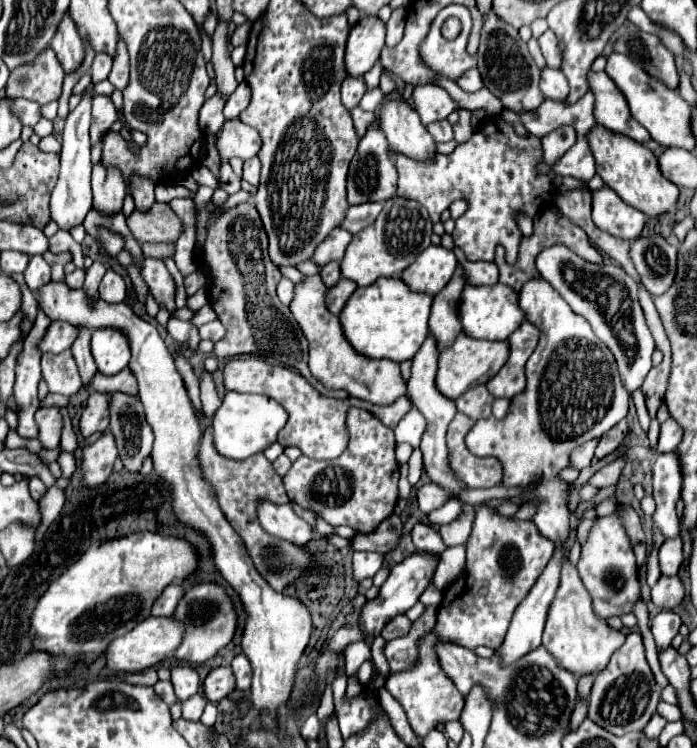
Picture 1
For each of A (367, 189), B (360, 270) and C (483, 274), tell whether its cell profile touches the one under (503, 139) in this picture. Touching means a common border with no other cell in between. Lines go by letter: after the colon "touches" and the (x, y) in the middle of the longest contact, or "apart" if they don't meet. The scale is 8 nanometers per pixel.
A: touches (397, 175)
B: touches (420, 203)
C: touches (471, 260)

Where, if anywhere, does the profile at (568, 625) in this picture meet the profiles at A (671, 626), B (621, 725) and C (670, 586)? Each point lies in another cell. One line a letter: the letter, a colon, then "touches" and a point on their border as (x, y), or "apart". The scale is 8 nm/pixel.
A: apart
B: touches (612, 654)
C: apart

